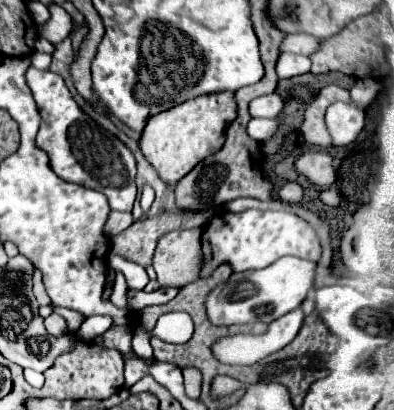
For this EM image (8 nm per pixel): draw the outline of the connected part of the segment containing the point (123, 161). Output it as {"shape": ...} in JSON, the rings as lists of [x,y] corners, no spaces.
{"shape":[[[31,66],[27,70],[27,84],[43,118],[41,130],[37,134],[37,146],[49,154],[53,172],[63,180],[103,192],[109,198],[111,210],[131,212],[137,196],[137,186],[135,158],[129,148],[79,110],[77,102],[73,100],[69,88],[59,74],[43,72]]]}

